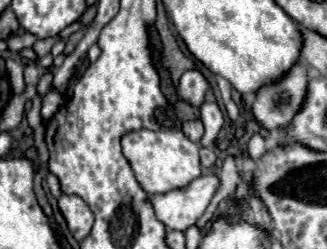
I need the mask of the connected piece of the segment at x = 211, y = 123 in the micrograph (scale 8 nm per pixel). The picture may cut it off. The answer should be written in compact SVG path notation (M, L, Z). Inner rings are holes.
M202 104L200 116L202 116L202 124L206 128L206 134L202 136L202 146L212 146L212 142L216 140L216 134L220 132L220 128L224 124L224 114L220 112L218 104Z

